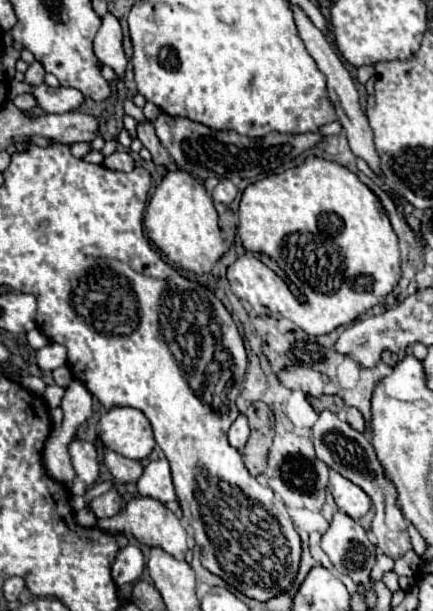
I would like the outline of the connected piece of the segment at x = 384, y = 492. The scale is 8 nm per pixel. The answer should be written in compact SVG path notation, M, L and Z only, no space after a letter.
M321 411L317 423L313 425L313 443L315 443L317 457L321 461L325 461L331 469L339 471L349 481L355 481L355 485L359 485L371 497L375 505L375 519L373 519L371 531L377 537L377 547L393 559L399 559L407 551L411 551L407 523L403 521L403 515L399 513L399 507L395 505L395 487L391 485L391 481L383 477L383 467L379 465L375 451L371 449L371 441L363 433L351 429L351 425L341 421L335 413Z

